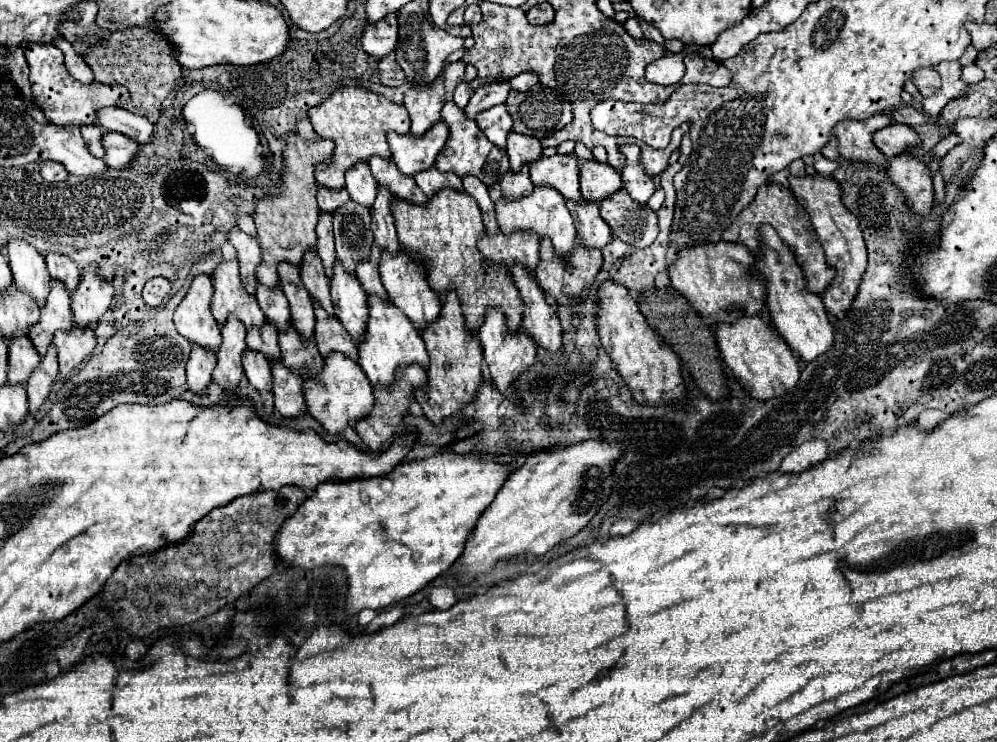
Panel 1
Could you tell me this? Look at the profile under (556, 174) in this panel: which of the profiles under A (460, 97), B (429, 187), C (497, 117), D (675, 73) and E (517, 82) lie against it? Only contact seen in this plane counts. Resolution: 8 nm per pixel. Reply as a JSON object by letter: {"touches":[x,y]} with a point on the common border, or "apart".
{"A":"apart","B":"apart","C":"apart","D":"apart","E":"apart"}

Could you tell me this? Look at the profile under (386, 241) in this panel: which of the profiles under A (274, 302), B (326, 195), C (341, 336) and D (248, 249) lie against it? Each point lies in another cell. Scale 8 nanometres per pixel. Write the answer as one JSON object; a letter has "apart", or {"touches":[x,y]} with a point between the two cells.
{"A":"apart","B":"apart","C":"apart","D":"apart"}

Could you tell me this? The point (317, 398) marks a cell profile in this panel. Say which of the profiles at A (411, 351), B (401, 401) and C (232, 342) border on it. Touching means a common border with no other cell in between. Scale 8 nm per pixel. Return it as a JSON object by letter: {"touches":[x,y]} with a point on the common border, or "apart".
{"A":{"touches":[364,373]},"B":{"touches":[370,409]},"C":"apart"}

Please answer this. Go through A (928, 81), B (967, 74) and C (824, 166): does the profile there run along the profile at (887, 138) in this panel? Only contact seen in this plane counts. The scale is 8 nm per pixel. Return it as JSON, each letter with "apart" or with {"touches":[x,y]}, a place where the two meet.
{"A":"apart","B":"apart","C":"apart"}

